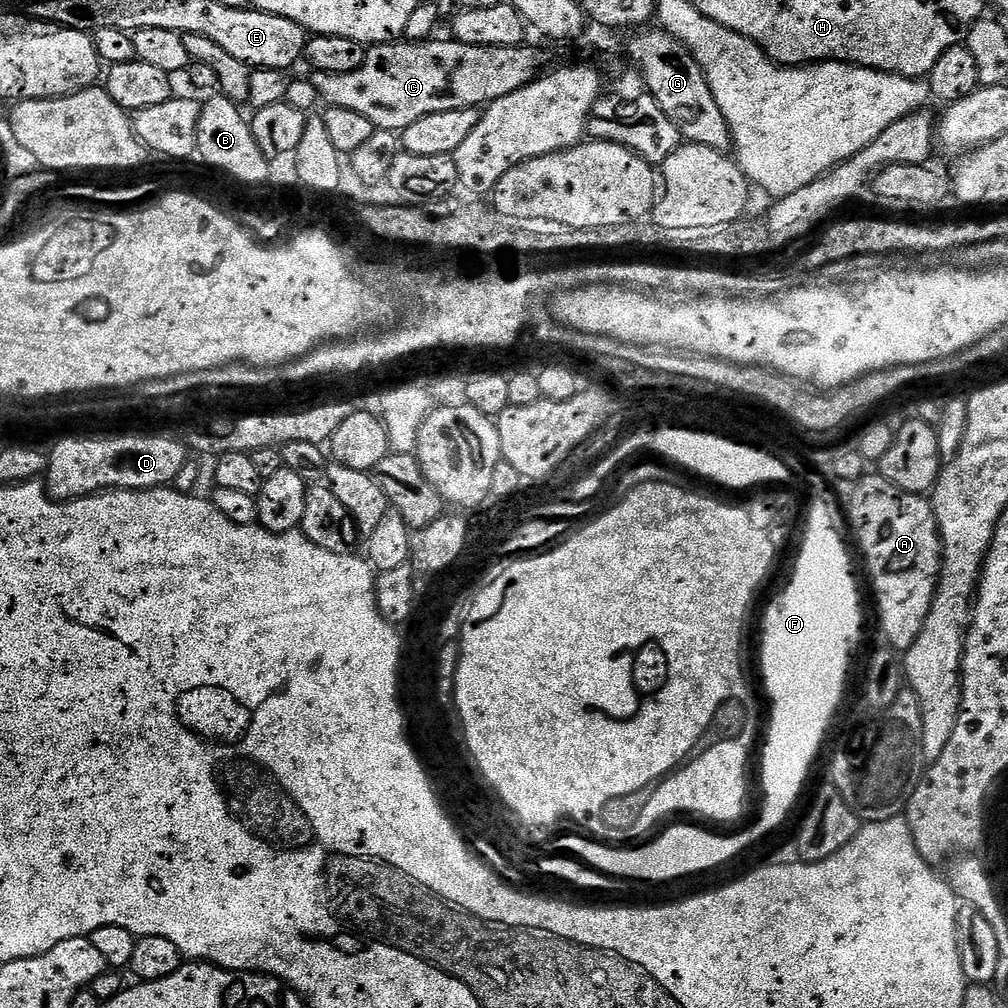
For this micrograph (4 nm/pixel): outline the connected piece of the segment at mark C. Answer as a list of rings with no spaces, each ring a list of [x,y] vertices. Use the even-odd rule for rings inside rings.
[[[455,38],[429,39],[427,42],[393,42],[371,45],[364,53],[362,66],[346,74],[330,74],[313,71],[310,79],[318,90],[321,101],[329,108],[354,110],[362,118],[370,118],[373,129],[381,132],[403,133],[410,122],[426,118],[426,114],[438,114],[442,110],[458,110],[487,105],[502,98],[541,75],[540,56],[529,46],[518,48],[479,48],[459,44]]]

